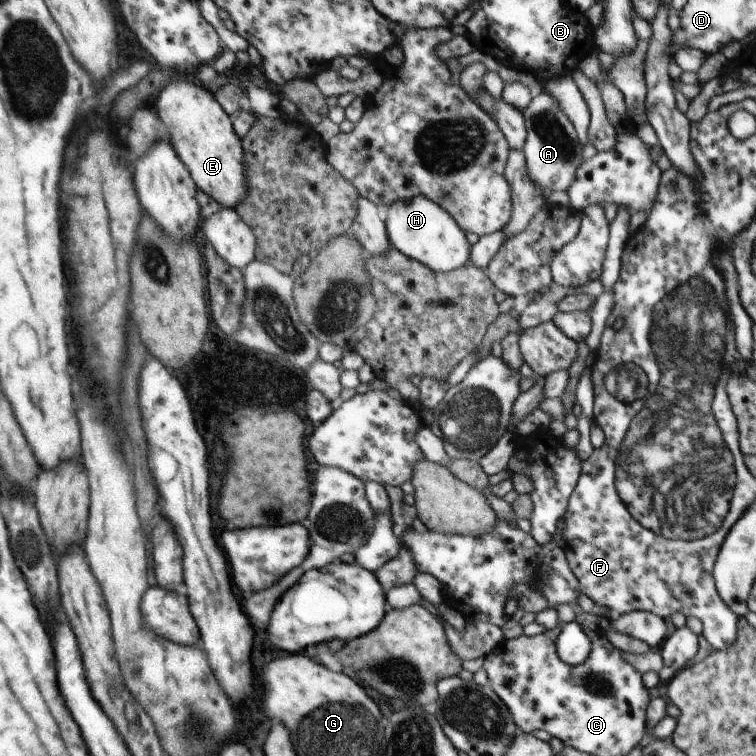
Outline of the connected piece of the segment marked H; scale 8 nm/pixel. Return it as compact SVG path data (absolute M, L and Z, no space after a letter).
M412 196L410 200L398 200L389 206L385 222L387 235L392 247L428 266L433 272L448 272L470 262L472 246L466 232L458 222L436 202L428 197Z

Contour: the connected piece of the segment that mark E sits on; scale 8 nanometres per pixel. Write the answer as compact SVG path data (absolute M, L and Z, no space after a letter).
M184 79L172 80L168 86L162 86L158 90L158 94L152 99L152 108L160 116L160 120L166 124L170 132L170 140L172 140L171 145L175 148L180 160L190 170L191 176L198 185L198 191L214 198L221 207L233 209L239 207L240 202L244 202L248 196L243 143L241 137L236 136L229 115L224 112L224 108L218 104L213 94L200 86L196 88L196 84L192 82L184 82Z

